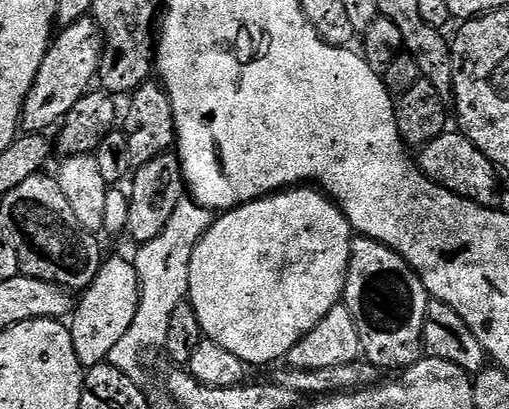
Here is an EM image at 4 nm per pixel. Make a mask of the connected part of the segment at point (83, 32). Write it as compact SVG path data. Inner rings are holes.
M91 18L63 25L53 35L46 50L46 58L42 58L42 66L24 98L20 111L20 128L24 132L47 133L47 128L55 129L64 116L74 110L78 98L87 94L97 79L101 47L100 28Z

